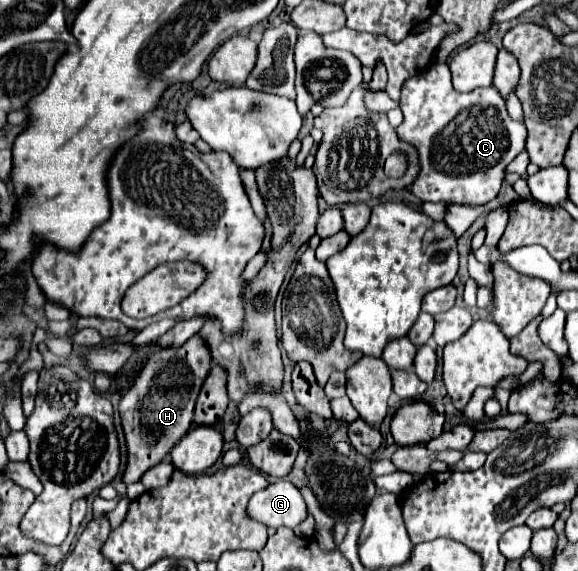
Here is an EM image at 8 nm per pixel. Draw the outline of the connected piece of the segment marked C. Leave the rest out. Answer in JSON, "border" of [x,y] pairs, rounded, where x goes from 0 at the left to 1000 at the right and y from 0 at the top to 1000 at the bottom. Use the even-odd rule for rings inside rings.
{"border":[[[749,112],[735,126],[725,126],[721,133],[701,140],[694,151],[694,193],[701,210],[687,224],[687,238],[690,245],[718,256],[725,270],[728,298],[711,322],[711,336],[732,354],[770,354],[773,361],[804,357],[815,364],[839,361],[863,340],[874,291],[908,263],[912,224],[908,217],[881,207],[874,175],[863,168],[863,161],[853,151],[825,154],[808,165],[787,161],[773,112]]]}

